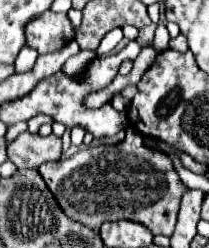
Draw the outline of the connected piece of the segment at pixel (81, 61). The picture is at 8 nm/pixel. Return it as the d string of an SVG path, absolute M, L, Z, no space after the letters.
M80 50L80 54L68 58L68 62L62 66L62 72L68 78L76 78L80 80L80 74L84 74L84 70L88 70L88 62L92 62L96 58L96 52L88 52L88 50Z

